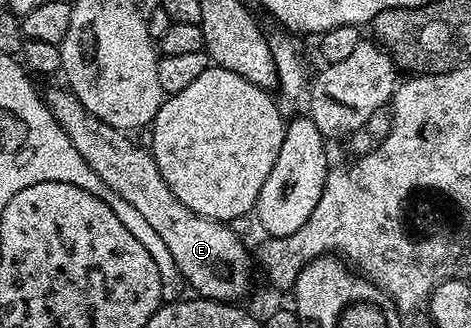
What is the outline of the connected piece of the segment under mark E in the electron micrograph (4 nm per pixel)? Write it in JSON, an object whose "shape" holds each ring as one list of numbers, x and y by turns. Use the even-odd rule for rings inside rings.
{"shape":[[68,88,62,90,45,91,46,107,52,112,52,116,60,124,60,128,64,128,64,132,68,136,68,140,72,140,72,144,80,156,84,156,84,160,88,164,88,168,92,168,92,172,96,172,96,176,100,176,100,180,104,180,104,184,112,192,116,192,116,196,120,196,124,200,128,200,128,204,132,204,132,208,136,208,136,212,140,212,140,216,144,216,144,220,148,220,148,225,160,235,160,240,164,240,164,244,168,244,168,252,172,252,172,260,176,260,176,268,180,268,180,272,184,276,187,287,199,298,210,298,213,302,229,302,242,300,246,293,250,290,250,258,252,262,252,254,246,251,246,246,230,231,231,227,225,222,217,222,208,216,200,216,196,212,192,212,192,208,184,208,184,204,180,204,180,200,176,200,176,196,168,188,168,184,164,184,164,176,160,176,160,168,156,164,153,153,149,149,146,150,142,146,137,146,133,142,131,135,124,130,117,130,108,124,104,124,104,120,100,120,96,116,92,116,92,112,88,112,88,108,84,108,84,104,80,104,80,100]]}

